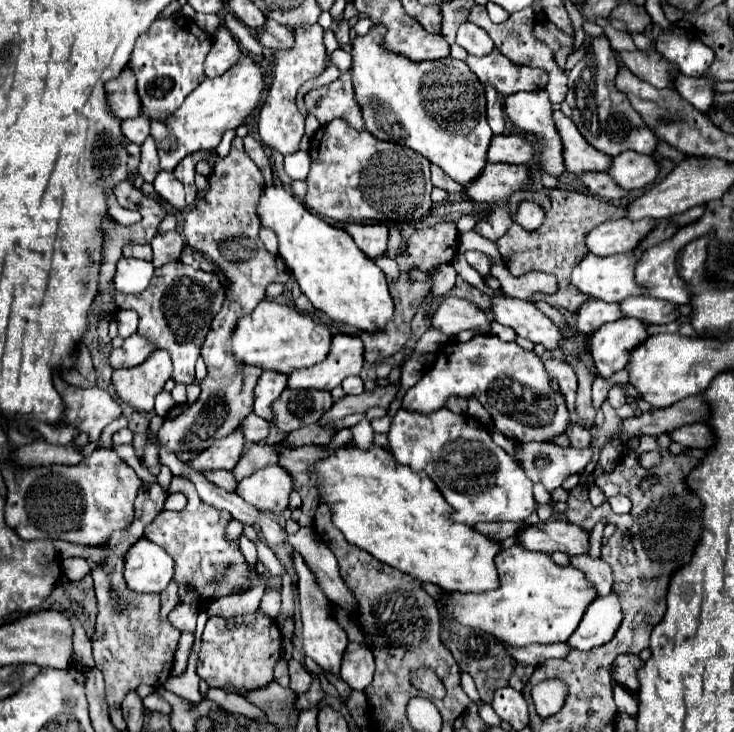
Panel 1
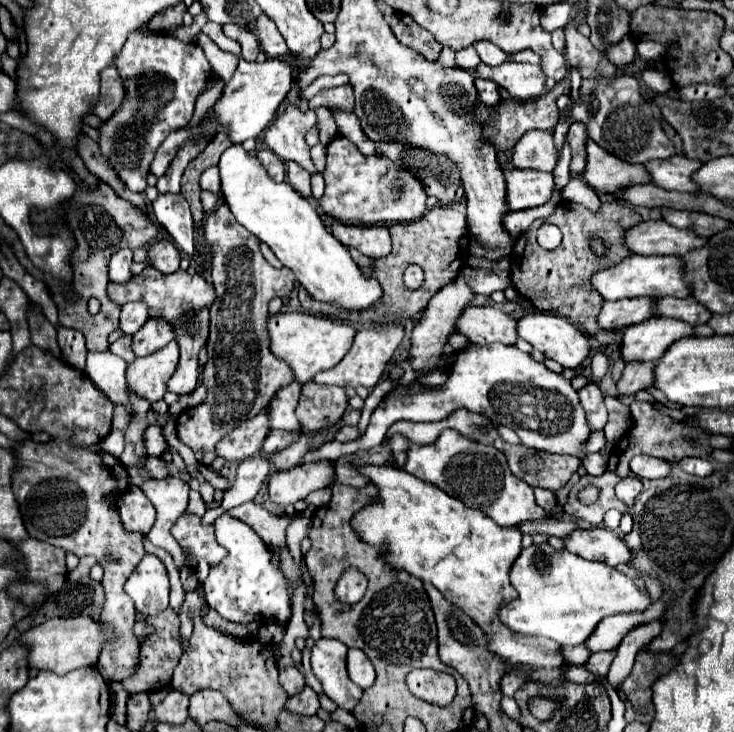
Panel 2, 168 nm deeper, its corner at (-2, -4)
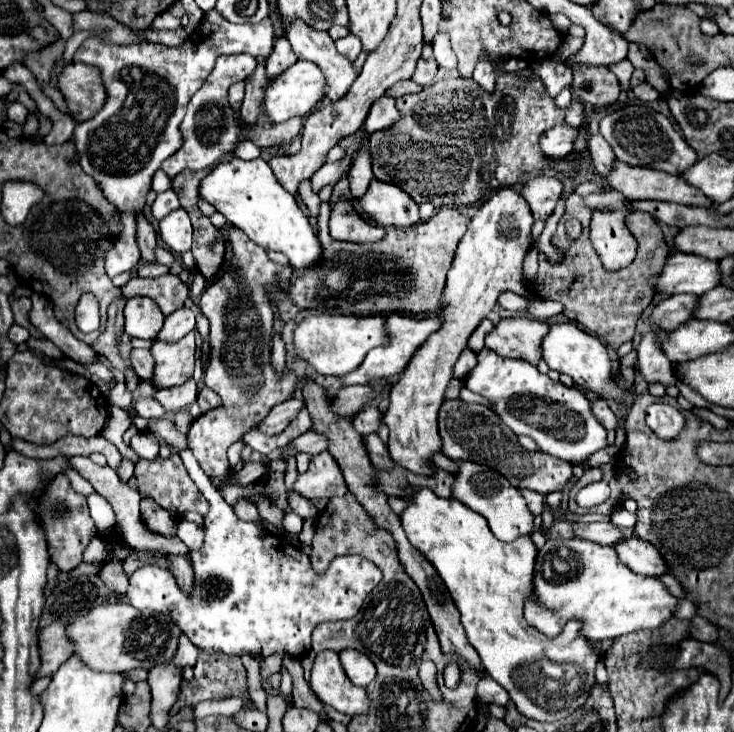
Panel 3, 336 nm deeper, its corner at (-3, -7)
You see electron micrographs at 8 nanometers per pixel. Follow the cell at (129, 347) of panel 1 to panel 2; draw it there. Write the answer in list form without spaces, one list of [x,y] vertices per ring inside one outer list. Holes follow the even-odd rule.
[[[148,320],[132,336],[132,352],[136,354],[136,358],[144,358],[144,356],[164,348],[172,338],[174,338],[174,332],[164,320]]]

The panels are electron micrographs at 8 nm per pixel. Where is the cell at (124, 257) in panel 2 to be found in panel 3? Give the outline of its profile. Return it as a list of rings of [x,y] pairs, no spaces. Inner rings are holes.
[[[211,9],[203,18],[200,28],[181,47],[147,41],[113,45],[95,35],[85,39],[75,51],[75,61],[93,65],[101,71],[107,91],[107,101],[101,111],[75,127],[73,143],[81,169],[99,183],[105,199],[117,207],[121,217],[121,235],[105,253],[105,271],[109,277],[131,271],[137,265],[137,259],[141,259],[135,241],[135,217],[145,207],[153,173],[167,157],[181,149],[183,137],[179,125],[185,117],[187,103],[213,71],[217,57],[249,53],[267,59],[273,49],[275,33],[271,17],[265,17],[255,25],[233,25]]]

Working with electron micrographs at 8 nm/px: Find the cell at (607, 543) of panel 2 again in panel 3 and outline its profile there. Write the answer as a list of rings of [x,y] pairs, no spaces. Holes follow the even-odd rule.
[[[631,537],[625,539],[623,543],[615,545],[621,561],[635,573],[641,575],[653,575],[653,577],[661,577],[665,575],[669,569],[665,567],[665,559],[661,559],[659,551],[651,545],[645,543],[639,537]]]

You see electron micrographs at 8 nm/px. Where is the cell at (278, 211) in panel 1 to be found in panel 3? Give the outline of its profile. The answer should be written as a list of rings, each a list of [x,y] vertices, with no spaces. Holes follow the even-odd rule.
[[[233,157],[217,163],[201,181],[199,197],[225,215],[233,227],[245,231],[257,245],[285,253],[297,271],[303,271],[319,261],[321,243],[317,243],[317,235],[313,233],[307,215],[297,205],[297,199],[277,183],[269,163],[261,157],[253,161]]]

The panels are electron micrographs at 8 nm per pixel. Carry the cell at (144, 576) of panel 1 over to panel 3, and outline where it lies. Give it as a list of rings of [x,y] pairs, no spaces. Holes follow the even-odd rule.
[[[189,449],[179,451],[189,477],[195,481],[203,497],[209,501],[209,513],[205,515],[205,541],[199,549],[201,559],[201,587],[193,587],[193,595],[185,595],[173,575],[167,569],[157,565],[145,565],[129,577],[127,601],[137,609],[151,609],[169,613],[173,621],[183,629],[195,647],[205,653],[225,653],[225,655],[245,655],[257,653],[261,657],[279,653],[281,657],[301,659],[311,651],[311,633],[319,623],[351,619],[363,605],[363,599],[377,587],[381,581],[381,569],[359,555],[345,555],[331,561],[325,573],[315,573],[301,549],[297,549],[283,535],[273,535],[255,523],[241,521],[235,511],[221,499],[221,493],[211,485],[209,477],[201,471],[197,459]]]

